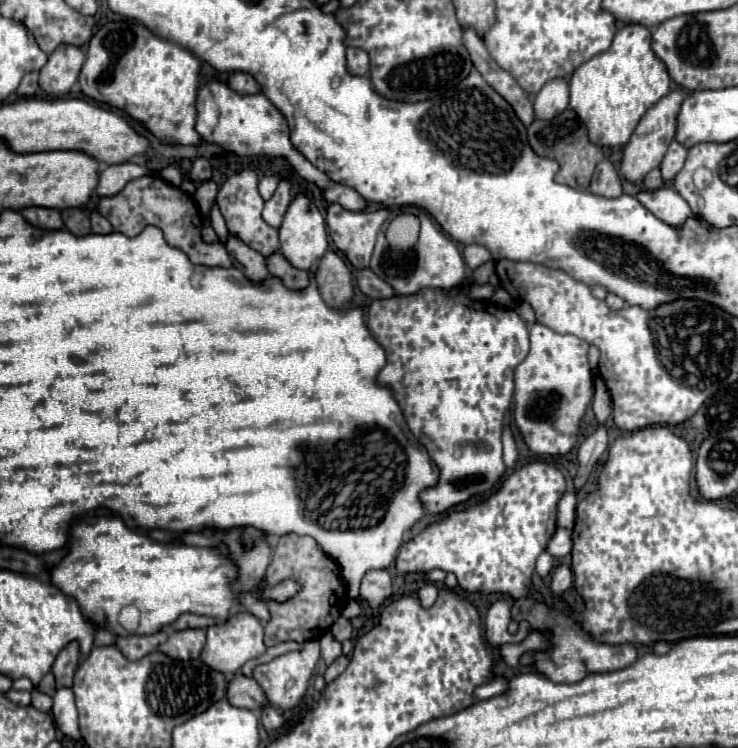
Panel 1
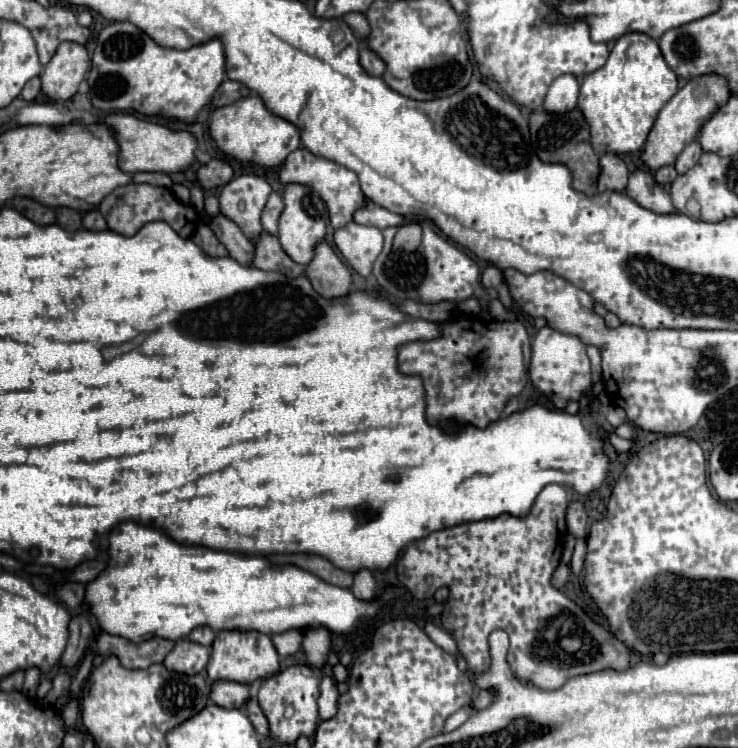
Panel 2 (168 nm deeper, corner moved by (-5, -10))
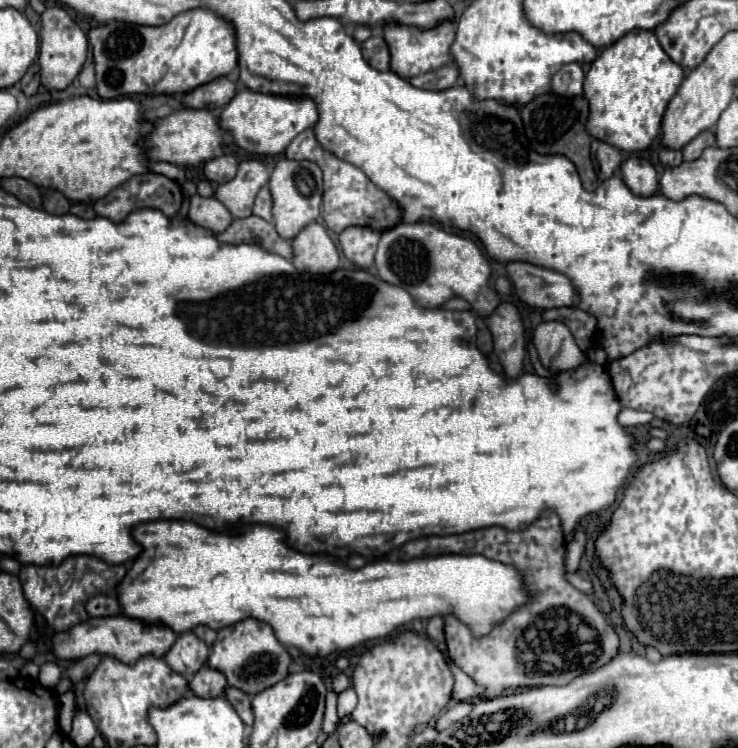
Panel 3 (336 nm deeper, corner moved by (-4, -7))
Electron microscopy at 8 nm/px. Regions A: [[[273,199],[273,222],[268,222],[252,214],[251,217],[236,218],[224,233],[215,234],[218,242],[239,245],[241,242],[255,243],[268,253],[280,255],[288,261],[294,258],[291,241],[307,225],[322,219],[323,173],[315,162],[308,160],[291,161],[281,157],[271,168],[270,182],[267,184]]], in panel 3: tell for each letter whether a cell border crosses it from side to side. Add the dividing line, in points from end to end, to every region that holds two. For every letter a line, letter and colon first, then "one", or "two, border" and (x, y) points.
A: two, border (273, 222), (275, 230), (290, 242)

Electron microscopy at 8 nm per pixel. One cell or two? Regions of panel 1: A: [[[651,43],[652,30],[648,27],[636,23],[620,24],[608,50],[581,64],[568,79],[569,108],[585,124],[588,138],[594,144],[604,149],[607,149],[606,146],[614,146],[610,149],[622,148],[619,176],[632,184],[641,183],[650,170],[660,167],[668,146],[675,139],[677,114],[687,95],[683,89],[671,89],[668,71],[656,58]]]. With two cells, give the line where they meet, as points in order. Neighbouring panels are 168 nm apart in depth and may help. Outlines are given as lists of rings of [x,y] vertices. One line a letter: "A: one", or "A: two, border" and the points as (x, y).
A: two, border (672, 90), (643, 115), (635, 125), (627, 142), (621, 147)

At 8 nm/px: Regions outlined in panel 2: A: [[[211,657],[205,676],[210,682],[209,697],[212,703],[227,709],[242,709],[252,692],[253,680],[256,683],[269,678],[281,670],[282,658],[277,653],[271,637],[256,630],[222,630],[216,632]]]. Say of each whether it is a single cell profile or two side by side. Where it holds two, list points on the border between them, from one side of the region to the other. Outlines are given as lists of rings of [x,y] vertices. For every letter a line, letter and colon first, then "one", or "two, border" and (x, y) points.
A: two, border (210, 682), (212, 680), (224, 679), (251, 686)

